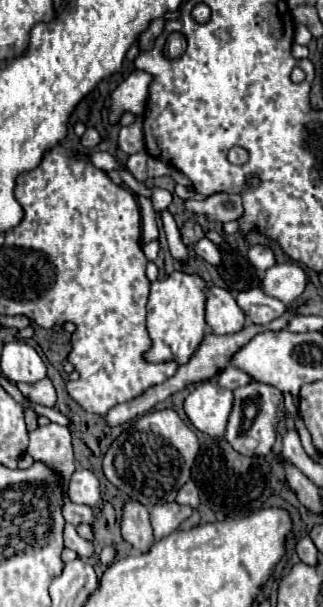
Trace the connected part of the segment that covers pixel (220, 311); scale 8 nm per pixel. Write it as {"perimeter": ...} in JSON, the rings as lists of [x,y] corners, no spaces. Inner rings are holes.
{"perimeter":[[[211,287],[207,291],[207,305],[205,305],[205,321],[217,335],[237,333],[245,327],[245,315],[239,309],[237,301],[231,297],[229,291],[221,287]]]}

